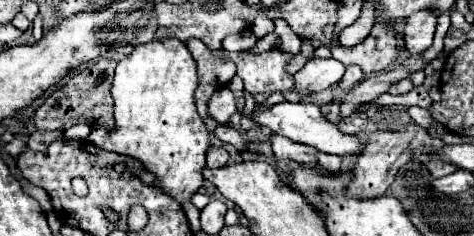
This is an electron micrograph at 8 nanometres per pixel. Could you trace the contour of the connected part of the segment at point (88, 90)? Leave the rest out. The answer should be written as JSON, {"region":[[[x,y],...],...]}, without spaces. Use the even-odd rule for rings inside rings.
{"region":[[[99,58],[87,64],[85,70],[73,74],[61,88],[53,90],[45,102],[35,112],[35,126],[39,130],[67,130],[75,124],[87,124],[91,128],[105,128],[113,130],[113,96],[111,96],[111,82],[115,70],[113,58]]]}

